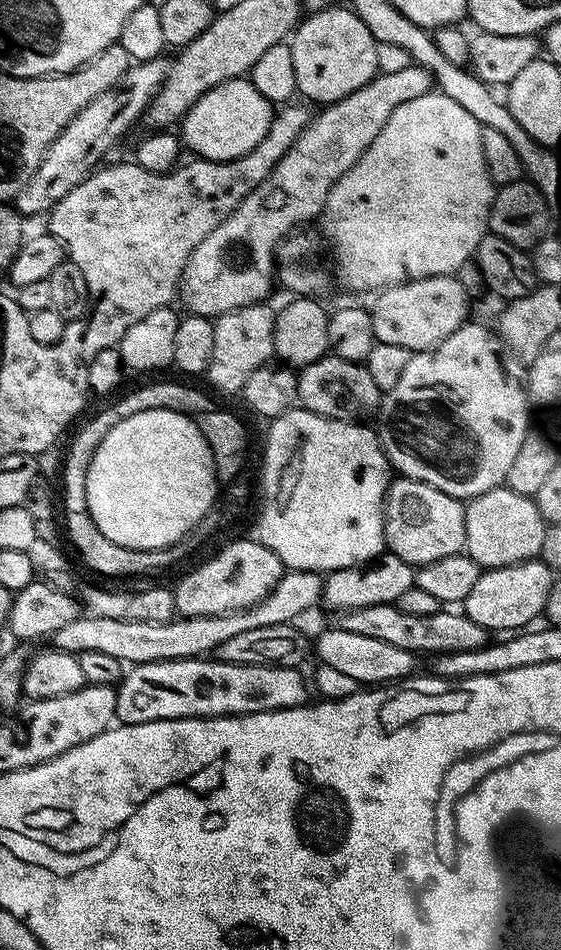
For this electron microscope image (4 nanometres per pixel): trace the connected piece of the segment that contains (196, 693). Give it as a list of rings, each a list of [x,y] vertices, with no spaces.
[[[219,658],[157,660],[155,664],[138,664],[125,675],[115,689],[116,720],[120,724],[145,724],[155,720],[246,716],[250,712],[277,712],[279,708],[298,708],[310,700],[309,685],[304,685],[300,674],[295,668],[226,664]]]

